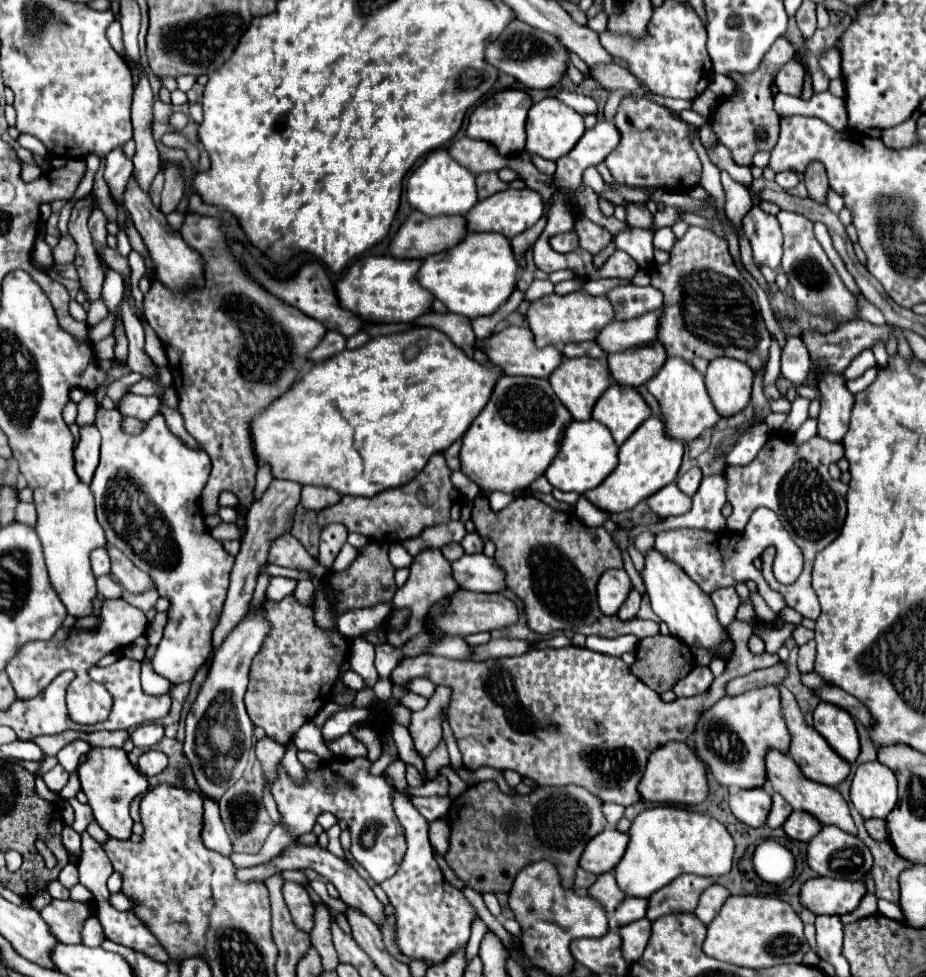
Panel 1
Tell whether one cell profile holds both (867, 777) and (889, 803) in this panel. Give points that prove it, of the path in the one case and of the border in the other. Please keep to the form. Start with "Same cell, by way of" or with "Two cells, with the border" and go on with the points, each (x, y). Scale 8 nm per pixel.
Same cell, by way of (880, 791)

